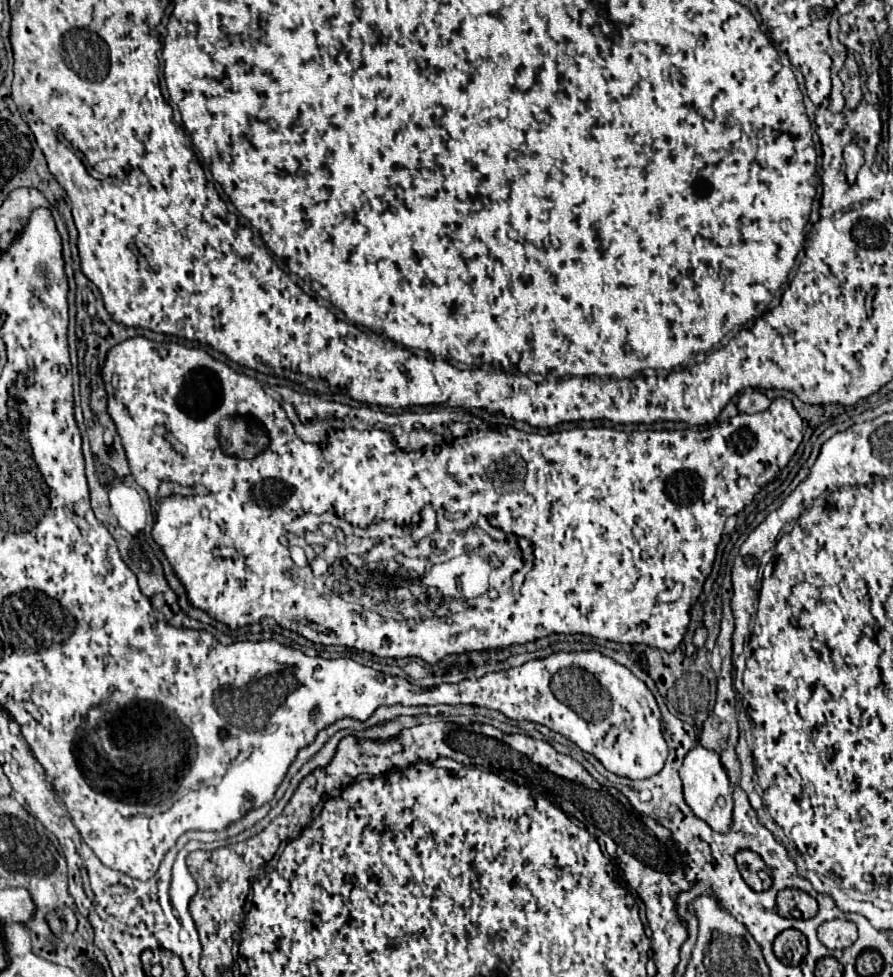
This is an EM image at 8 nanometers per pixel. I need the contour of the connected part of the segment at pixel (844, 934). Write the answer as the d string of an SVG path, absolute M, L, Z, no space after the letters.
M835 918L835 920L823 922L817 928L817 934L819 934L819 940L829 950L837 950L837 948L843 950L843 948L849 948L849 944L853 944L857 940L857 926L849 920Z

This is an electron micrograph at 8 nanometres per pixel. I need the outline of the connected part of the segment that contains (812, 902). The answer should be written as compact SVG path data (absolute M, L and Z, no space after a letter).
M785 888L777 894L777 912L783 918L791 918L791 910L801 910L803 918L813 918L817 914L817 900L811 898L807 892L797 888Z

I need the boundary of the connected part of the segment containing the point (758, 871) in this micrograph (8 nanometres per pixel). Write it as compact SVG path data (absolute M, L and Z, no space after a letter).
M739 850L737 856L737 866L739 866L739 872L743 876L743 880L757 892L761 890L769 890L771 888L771 868L761 860L759 854L751 852L751 850Z

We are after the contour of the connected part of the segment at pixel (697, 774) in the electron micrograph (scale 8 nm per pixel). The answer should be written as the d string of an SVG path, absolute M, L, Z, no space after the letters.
M697 744L693 750L687 752L683 766L679 768L679 776L683 780L685 802L695 812L695 816L705 820L715 832L727 832L731 828L731 812L733 812L731 794L733 794L733 788L729 784L725 768L719 760L719 754Z

